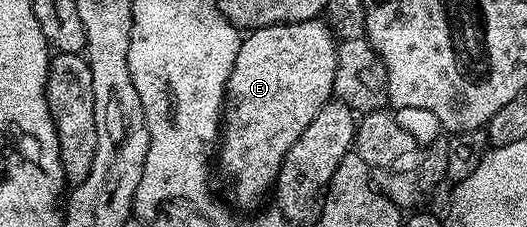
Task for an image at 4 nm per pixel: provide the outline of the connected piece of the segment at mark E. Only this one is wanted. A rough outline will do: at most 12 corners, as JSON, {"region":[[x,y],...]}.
{"region":[[326,20],[243,37],[217,169],[251,209],[332,100]]}

